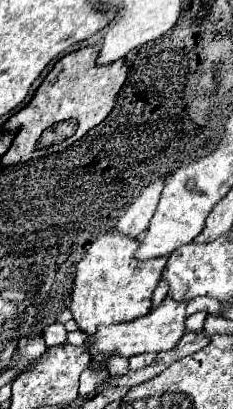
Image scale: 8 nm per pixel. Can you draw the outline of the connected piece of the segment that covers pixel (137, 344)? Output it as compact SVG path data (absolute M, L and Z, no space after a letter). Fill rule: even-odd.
M165 298L145 318L137 318L137 322L101 326L101 330L97 330L95 346L105 354L119 354L123 358L131 358L135 354L145 354L145 352L173 350L173 346L177 346L177 342L185 334L185 318L187 318L185 308L187 302L175 302L173 298Z

